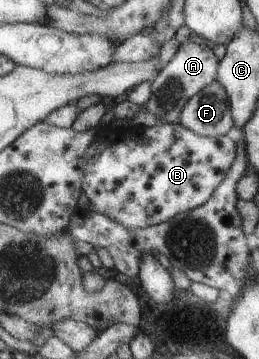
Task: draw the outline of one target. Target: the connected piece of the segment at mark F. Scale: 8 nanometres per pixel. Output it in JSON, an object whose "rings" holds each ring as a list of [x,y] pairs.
{"rings":[[[213,80],[191,96],[179,114],[179,125],[203,137],[226,135],[233,129],[225,90]]]}

